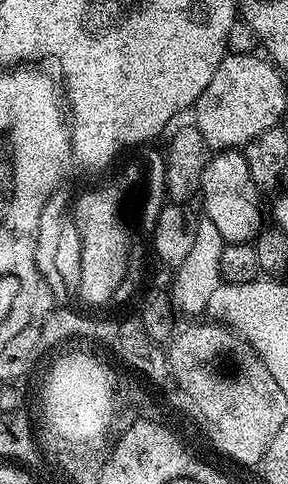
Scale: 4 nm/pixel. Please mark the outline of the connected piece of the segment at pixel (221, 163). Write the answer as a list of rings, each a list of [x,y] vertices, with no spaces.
[[[219,150],[208,159],[201,174],[199,196],[203,200],[202,211],[221,230],[221,238],[229,244],[250,244],[263,231],[265,221],[259,209],[261,190],[249,174],[249,162],[245,162],[242,151]]]

